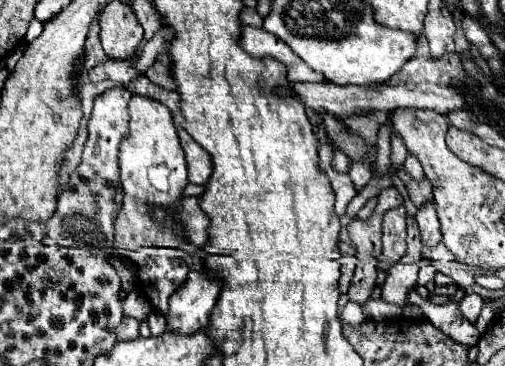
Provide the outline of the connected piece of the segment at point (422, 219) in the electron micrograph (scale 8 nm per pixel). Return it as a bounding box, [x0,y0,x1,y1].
[416,203,442,247]

